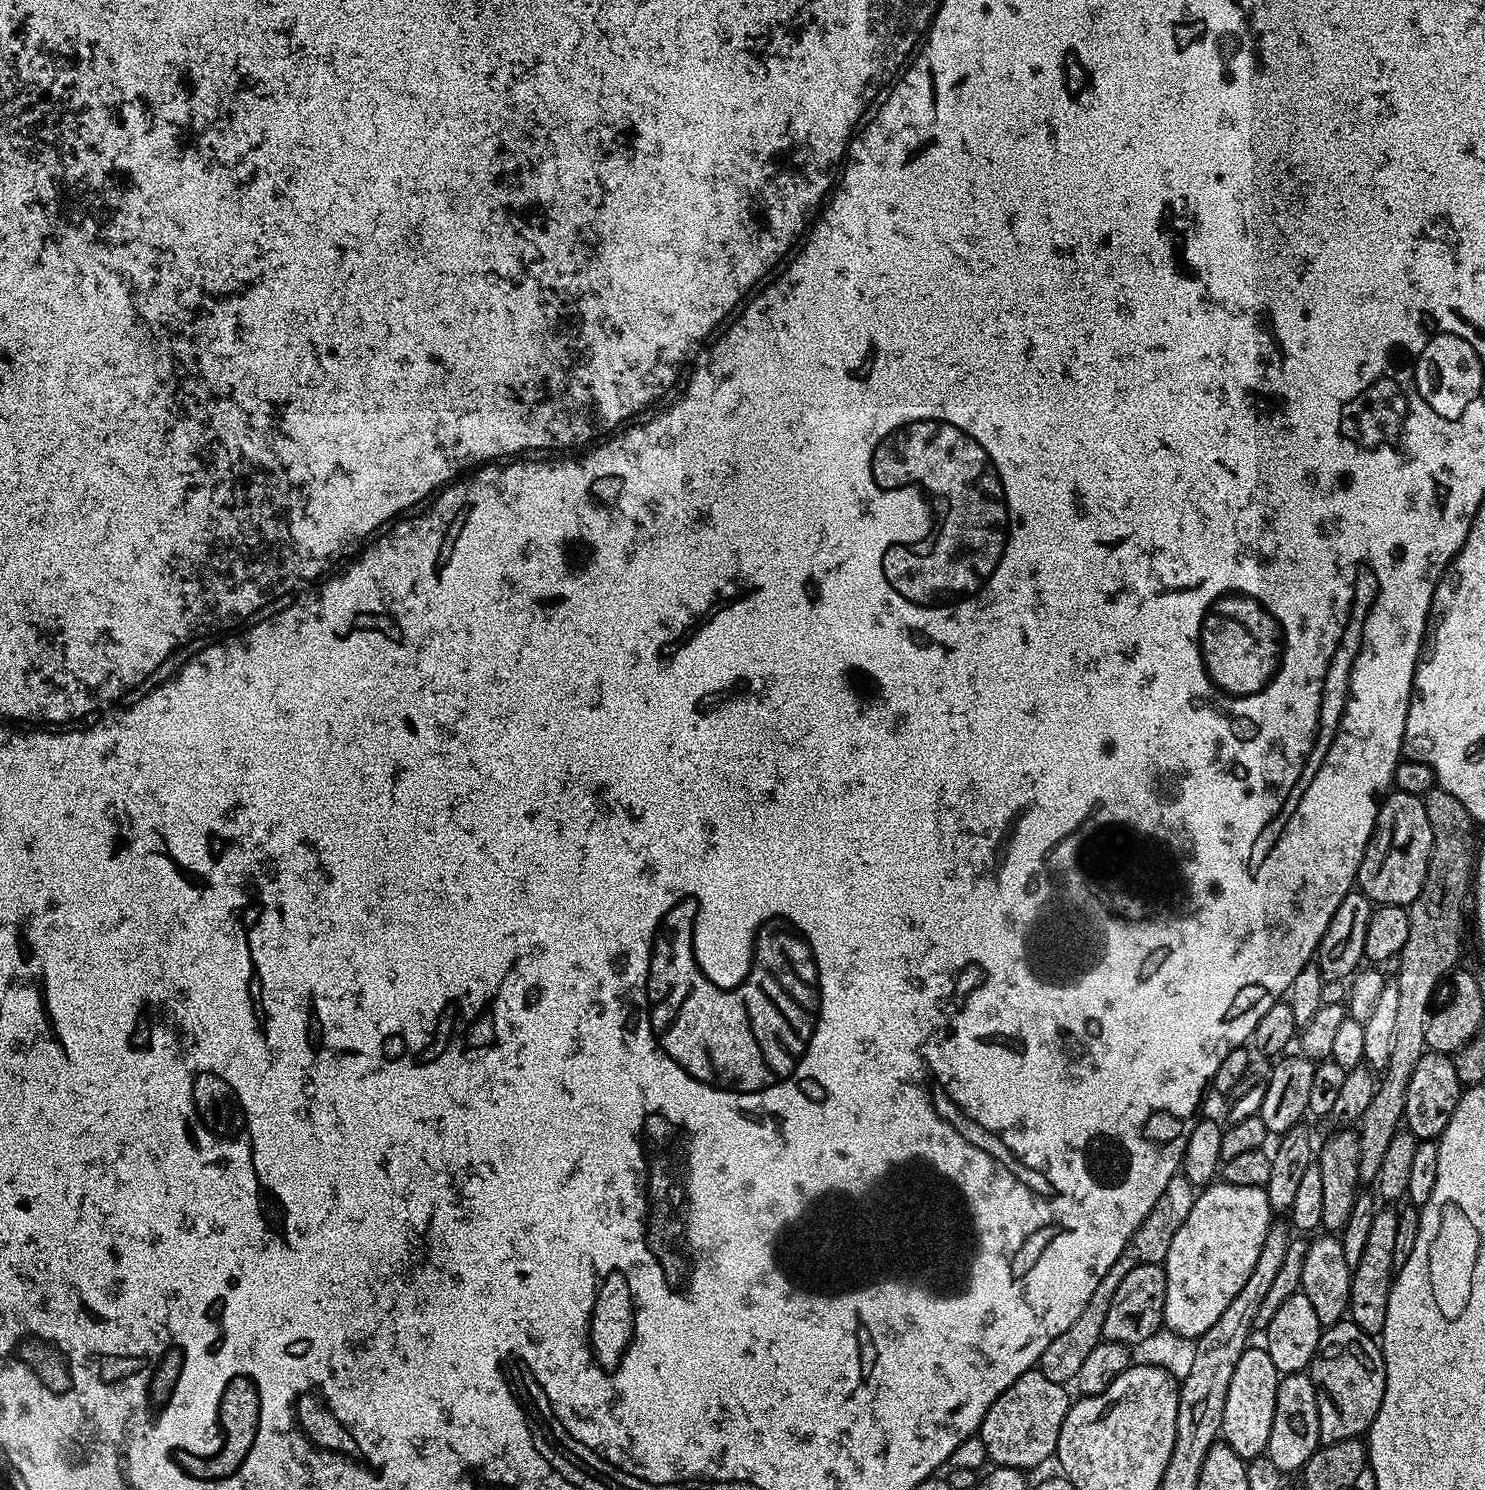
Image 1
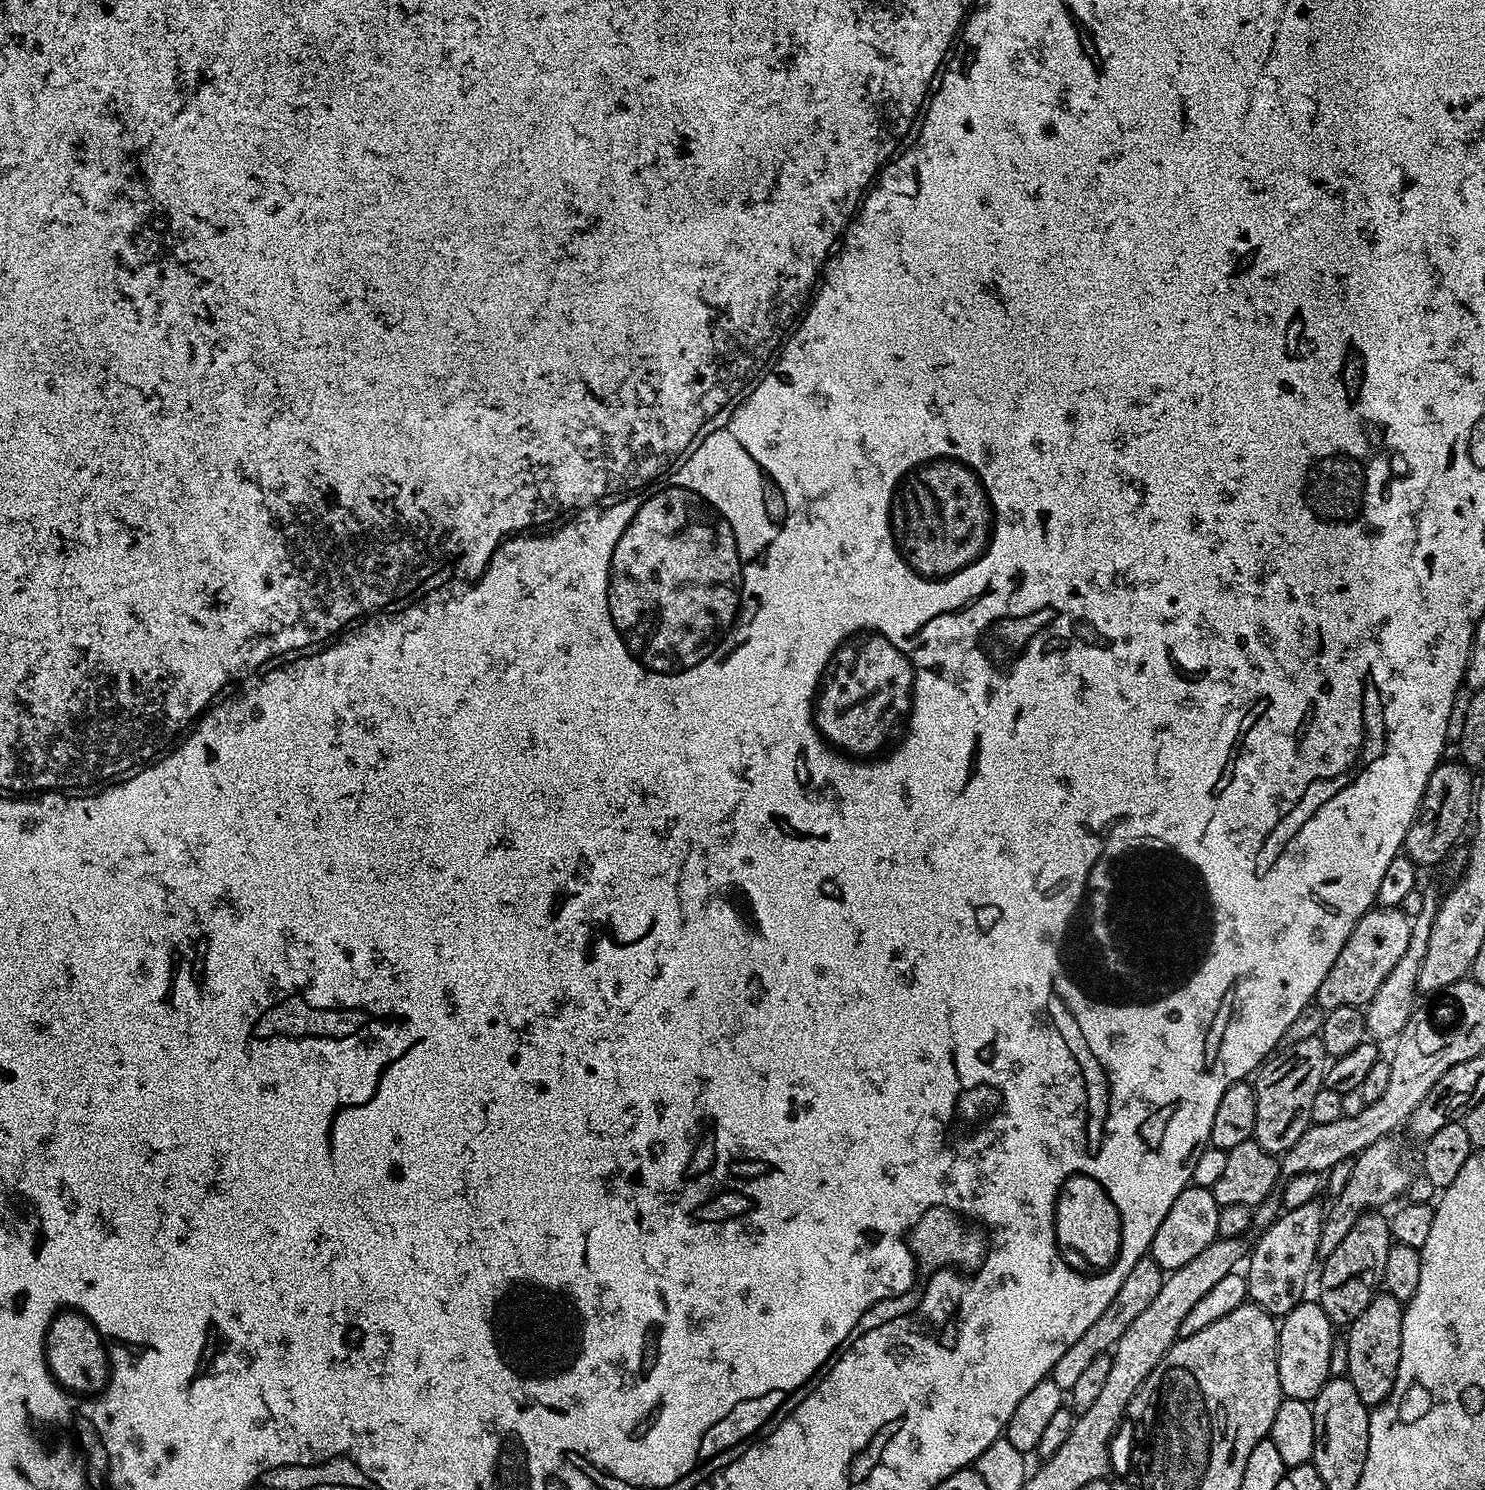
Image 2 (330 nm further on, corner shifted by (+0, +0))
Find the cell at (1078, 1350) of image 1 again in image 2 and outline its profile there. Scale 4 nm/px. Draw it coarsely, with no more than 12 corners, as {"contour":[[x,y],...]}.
{"contour":[[1146,1254],[1134,1262],[1098,1322],[1050,1373],[1071,1390],[1094,1358],[1115,1349],[1150,1306],[1165,1275]]}

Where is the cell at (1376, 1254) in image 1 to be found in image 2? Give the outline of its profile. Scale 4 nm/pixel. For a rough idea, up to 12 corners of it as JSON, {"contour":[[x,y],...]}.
{"contour":[[1381,1291],[1347,1325],[1346,1378],[1369,1406],[1398,1378],[1405,1305]]}

